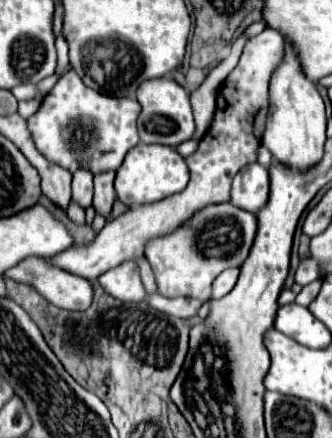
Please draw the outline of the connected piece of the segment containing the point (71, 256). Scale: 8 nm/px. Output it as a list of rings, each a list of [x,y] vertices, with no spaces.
[[[268,27],[246,43],[240,63],[226,77],[218,93],[216,113],[208,133],[200,141],[200,149],[192,153],[192,157],[186,157],[190,169],[190,183],[184,191],[170,195],[168,199],[162,199],[158,203],[130,207],[120,217],[106,221],[104,229],[96,235],[92,243],[74,245],[50,257],[48,263],[56,269],[74,273],[88,281],[96,281],[104,271],[120,265],[122,261],[140,257],[146,241],[170,233],[172,229],[176,229],[176,225],[182,225],[196,209],[202,209],[204,205],[212,203],[230,201],[232,177],[244,165],[256,161],[256,149],[260,145],[260,137],[264,133],[264,117],[268,113],[268,81],[272,69],[276,69],[282,55],[284,55],[284,37],[276,29]]]

